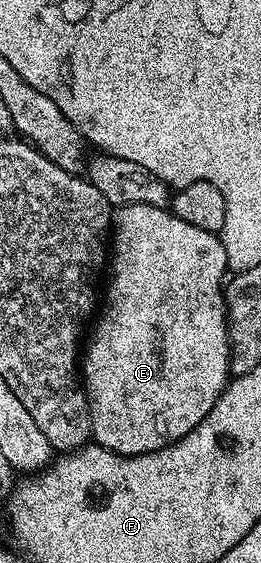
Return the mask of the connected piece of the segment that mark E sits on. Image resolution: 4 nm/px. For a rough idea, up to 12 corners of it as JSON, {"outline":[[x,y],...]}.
{"outline":[[113,211],[81,355],[91,439],[175,443],[231,375],[227,254]]}

